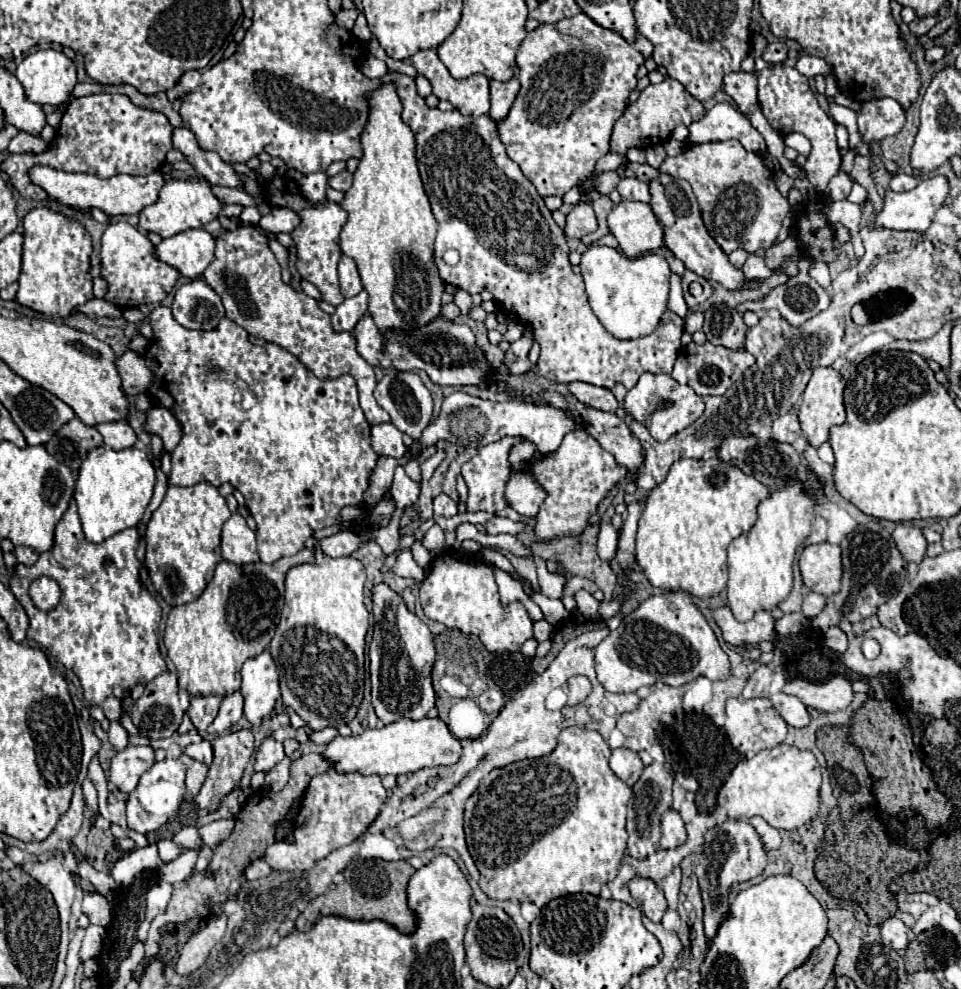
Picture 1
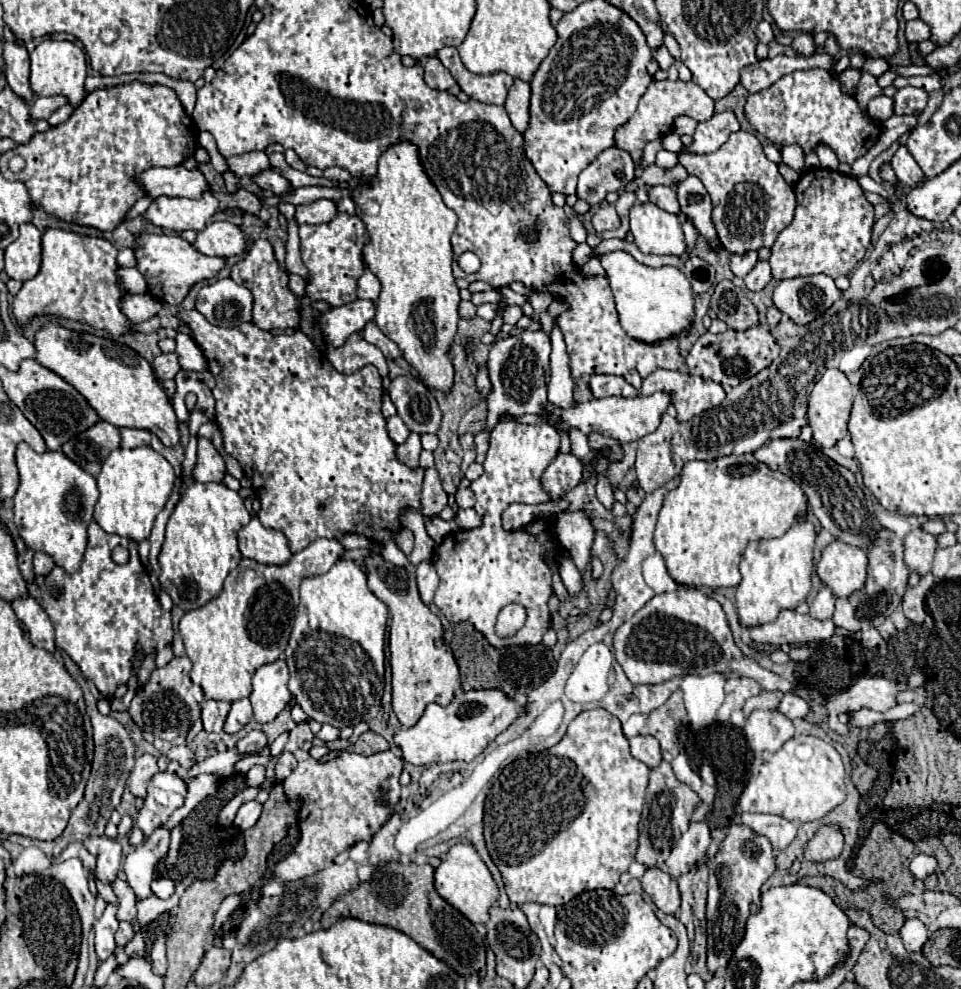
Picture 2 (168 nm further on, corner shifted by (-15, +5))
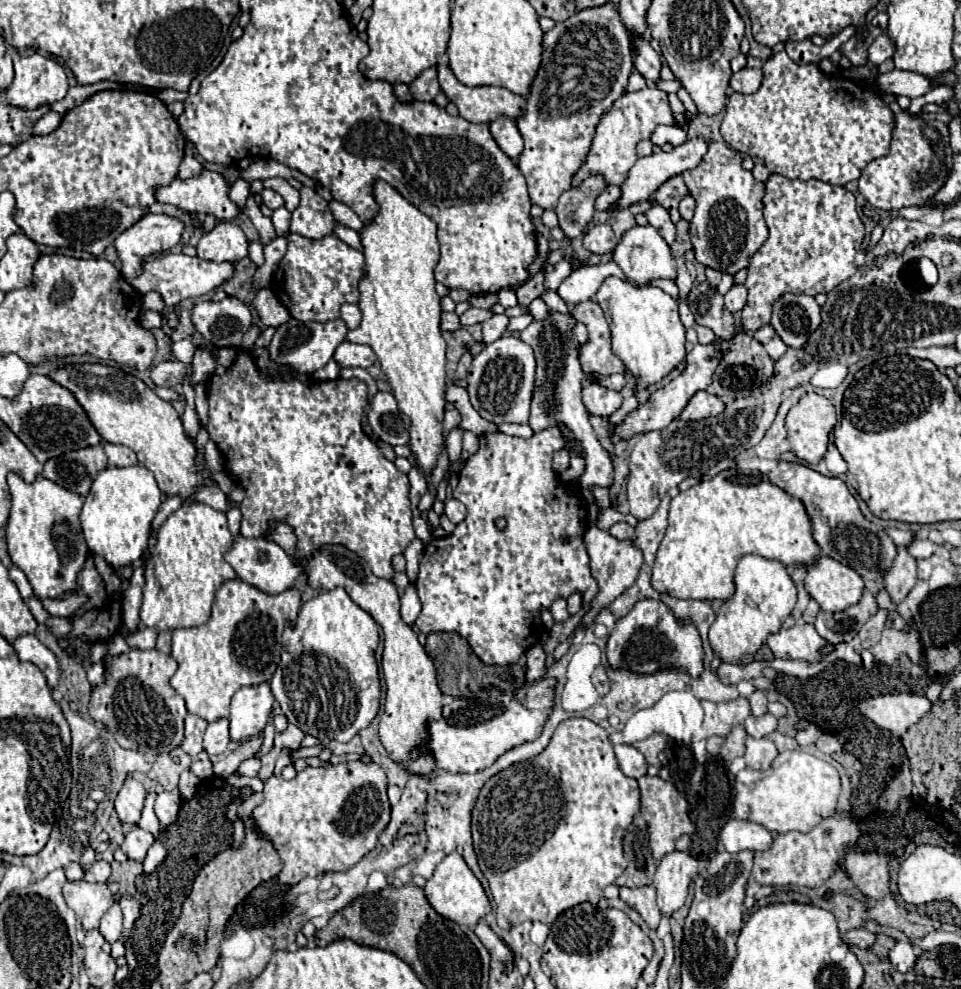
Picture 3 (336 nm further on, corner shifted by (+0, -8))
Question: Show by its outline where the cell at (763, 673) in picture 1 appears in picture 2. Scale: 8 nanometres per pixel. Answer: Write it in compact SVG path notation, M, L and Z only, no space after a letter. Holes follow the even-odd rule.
M761 692L759 696L749 698L745 702L743 714L747 718L753 710L771 710L771 708L777 708L777 704L781 702L781 698L783 698L783 692Z

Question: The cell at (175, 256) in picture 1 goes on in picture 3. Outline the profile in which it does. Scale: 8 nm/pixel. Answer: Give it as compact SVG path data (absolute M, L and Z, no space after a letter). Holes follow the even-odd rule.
M218 223L196 245L198 257L216 263L234 263L248 255L248 239L238 225Z

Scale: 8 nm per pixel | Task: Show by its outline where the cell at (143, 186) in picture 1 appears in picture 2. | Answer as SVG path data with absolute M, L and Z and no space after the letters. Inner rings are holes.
M149 168L139 176L143 188L149 196L185 196L185 198L201 198L207 192L207 180L199 168Z

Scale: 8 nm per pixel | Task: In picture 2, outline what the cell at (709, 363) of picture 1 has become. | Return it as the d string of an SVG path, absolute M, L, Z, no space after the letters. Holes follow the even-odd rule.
M757 324L745 332L737 330L727 330L723 334L703 334L699 340L693 344L689 356L687 356L687 368L695 376L711 378L719 382L721 386L737 386L743 380L755 376L763 368L771 366L771 362L779 356L779 344L771 336L769 328Z

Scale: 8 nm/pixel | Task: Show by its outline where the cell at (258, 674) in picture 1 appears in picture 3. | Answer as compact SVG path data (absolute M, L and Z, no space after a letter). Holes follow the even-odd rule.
M268 683L256 687L242 687L232 697L230 707L230 739L244 741L248 737L260 735L272 713L274 697Z

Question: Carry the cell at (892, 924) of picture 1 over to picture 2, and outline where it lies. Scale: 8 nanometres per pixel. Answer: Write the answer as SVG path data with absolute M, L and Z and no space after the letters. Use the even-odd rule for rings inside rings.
M917 918L907 920L905 926L901 928L901 940L903 940L907 952L919 952L925 946L925 942L929 940L929 930Z

